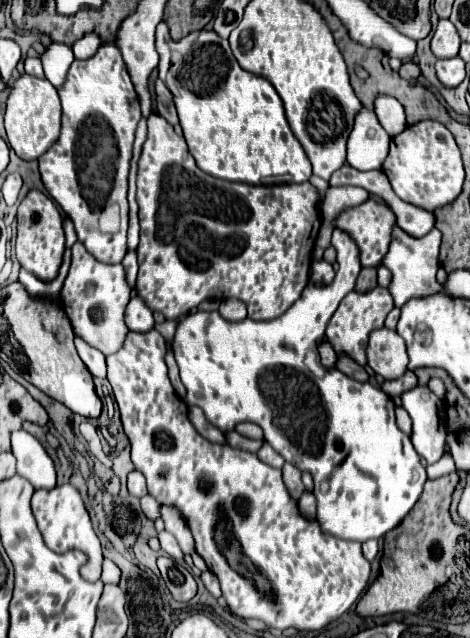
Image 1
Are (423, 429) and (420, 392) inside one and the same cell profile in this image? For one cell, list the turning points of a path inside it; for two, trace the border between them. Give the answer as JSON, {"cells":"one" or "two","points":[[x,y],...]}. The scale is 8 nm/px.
{"cells":"one","points":[[418,410]]}

